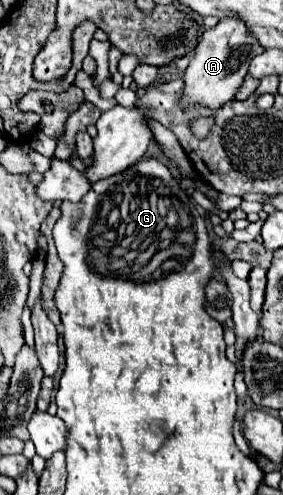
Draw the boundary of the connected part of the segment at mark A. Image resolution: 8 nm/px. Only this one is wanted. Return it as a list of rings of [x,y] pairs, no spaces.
[[[239,16],[221,18],[215,28],[209,28],[199,38],[199,44],[195,48],[195,54],[189,60],[189,66],[185,70],[185,88],[183,88],[183,100],[185,102],[199,102],[213,108],[219,108],[225,104],[225,100],[233,100],[237,88],[241,86],[249,60],[253,56],[265,52],[265,48],[259,44],[255,36],[251,36],[249,28]]]

